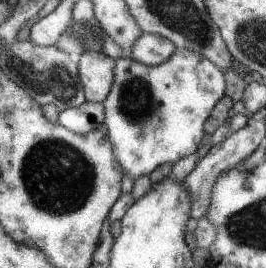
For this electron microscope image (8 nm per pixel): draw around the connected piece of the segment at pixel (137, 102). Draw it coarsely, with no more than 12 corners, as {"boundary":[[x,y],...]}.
{"boundary":[[175,48],[115,59],[101,102],[135,180],[197,151],[223,70]]}

